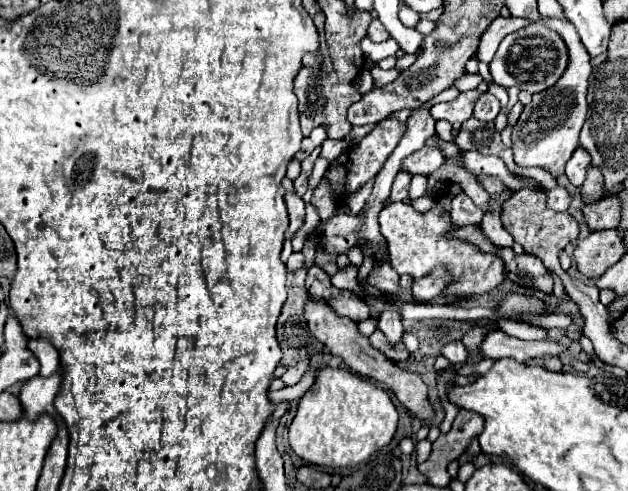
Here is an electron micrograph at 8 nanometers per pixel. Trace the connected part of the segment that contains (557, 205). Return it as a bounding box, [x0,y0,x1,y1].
[548,187,570,211]

